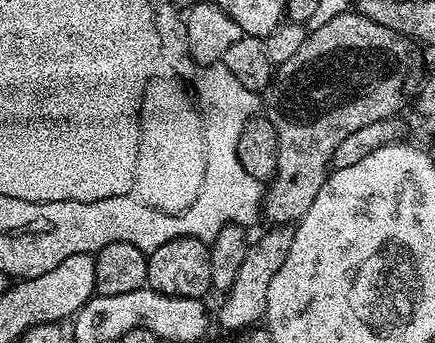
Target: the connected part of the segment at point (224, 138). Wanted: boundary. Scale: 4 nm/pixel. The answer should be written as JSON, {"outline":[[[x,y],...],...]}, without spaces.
{"outline":[[[191,57],[189,60],[182,60],[182,68],[186,68],[186,76],[190,76],[194,84],[198,84],[198,96],[202,96],[202,112],[206,112],[206,120],[214,120],[214,132],[210,132],[210,176],[206,176],[206,192],[202,192],[202,204],[198,204],[198,208],[193,208],[192,211],[194,237],[211,242],[220,234],[220,230],[229,224],[251,226],[250,224],[257,222],[258,216],[260,220],[260,209],[264,204],[263,181],[252,178],[252,174],[244,170],[238,157],[238,147],[246,124],[259,115],[258,98],[260,96],[258,92],[248,90],[248,86],[243,86],[234,77],[232,70],[228,70],[220,62],[213,66],[203,66],[197,64]]]}

